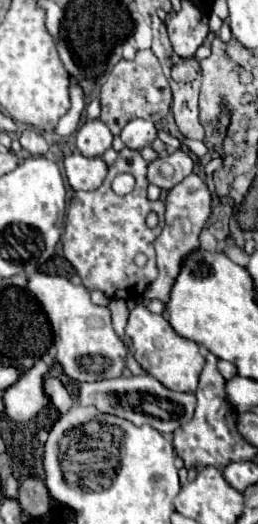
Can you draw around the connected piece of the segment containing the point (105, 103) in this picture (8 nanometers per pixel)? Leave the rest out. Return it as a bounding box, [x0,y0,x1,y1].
[99,49,171,135]

